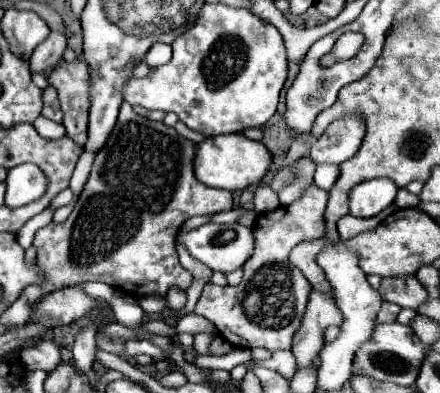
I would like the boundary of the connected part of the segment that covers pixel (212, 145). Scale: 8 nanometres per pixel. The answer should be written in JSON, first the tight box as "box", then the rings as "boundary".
{"box":[194,134,270,190],"boundary":[[[220,134],[202,140],[196,148],[194,174],[196,178],[212,188],[244,190],[246,186],[258,184],[270,168],[270,152],[262,142],[250,140],[244,134]]]}

